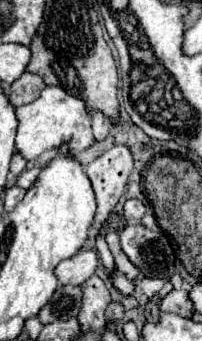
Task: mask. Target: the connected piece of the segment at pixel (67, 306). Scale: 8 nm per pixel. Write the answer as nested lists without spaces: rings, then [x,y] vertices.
[[[58,286],[52,300],[40,310],[38,318],[42,324],[56,320],[76,318],[82,308],[82,288],[80,286]]]

